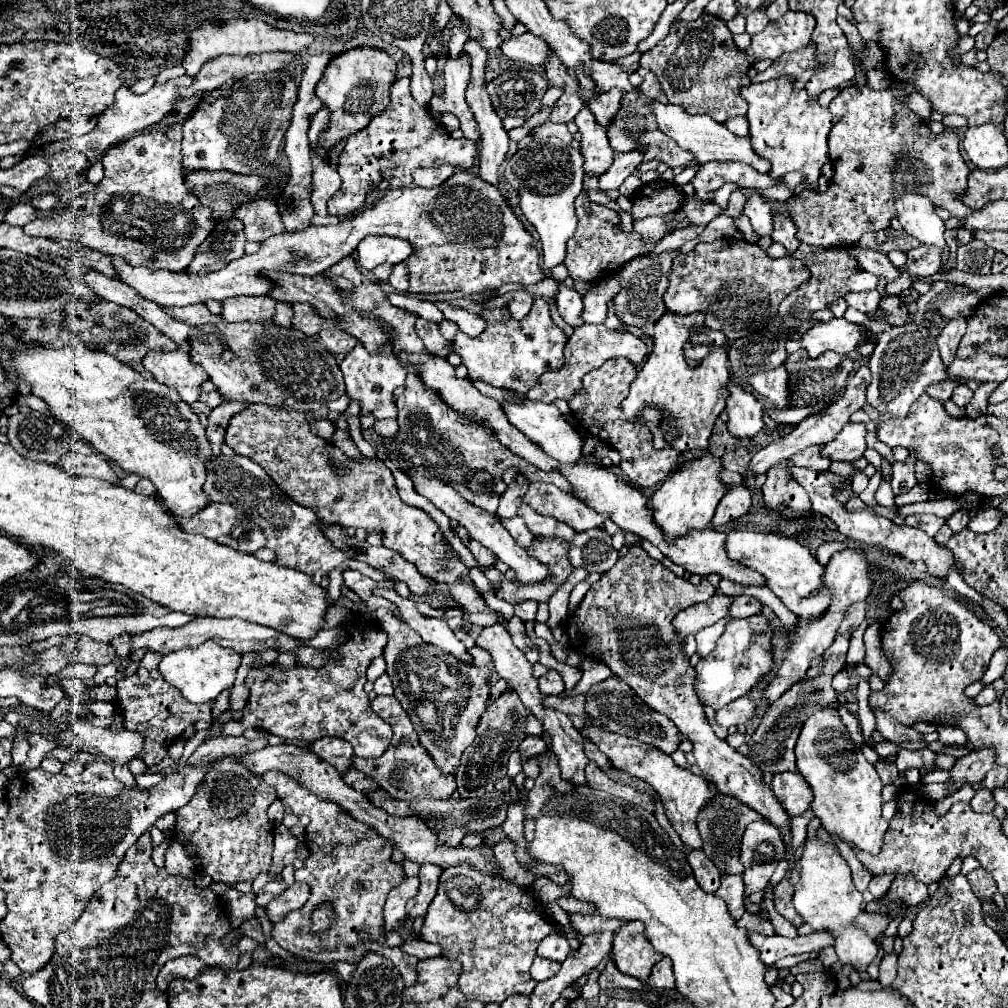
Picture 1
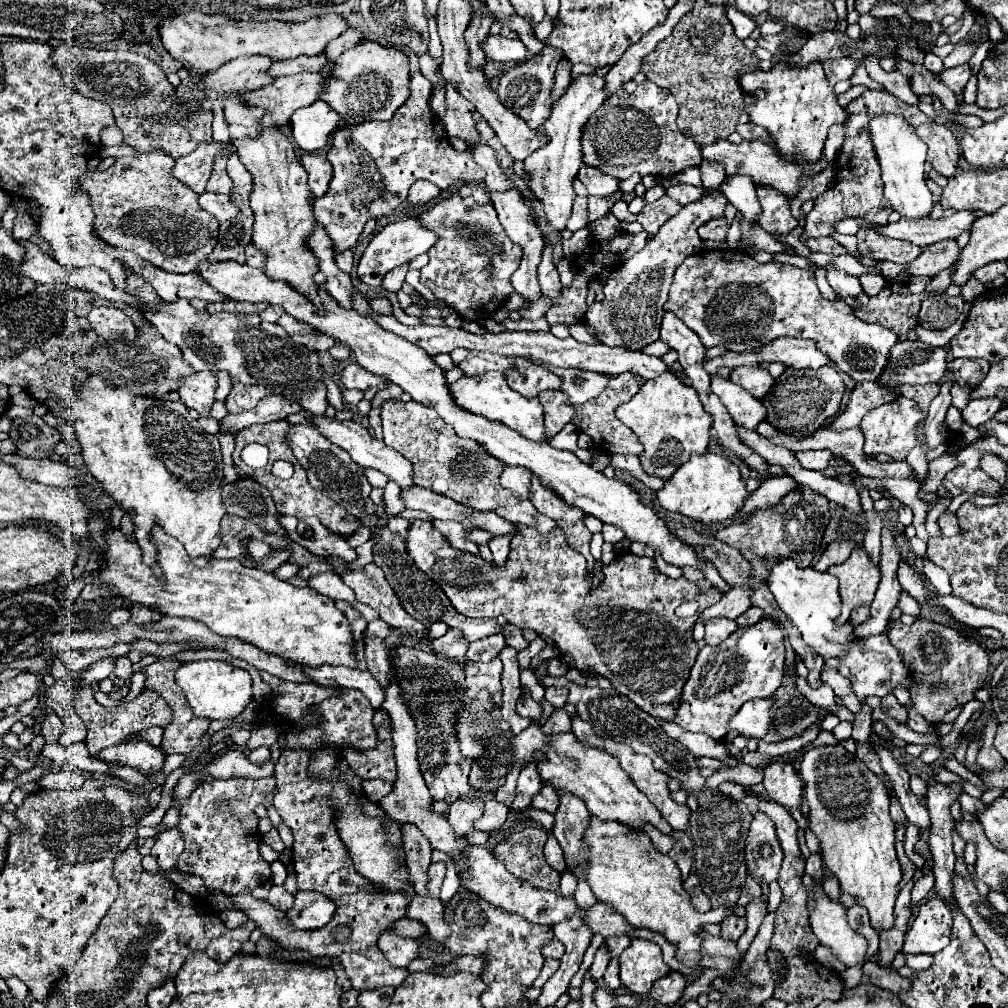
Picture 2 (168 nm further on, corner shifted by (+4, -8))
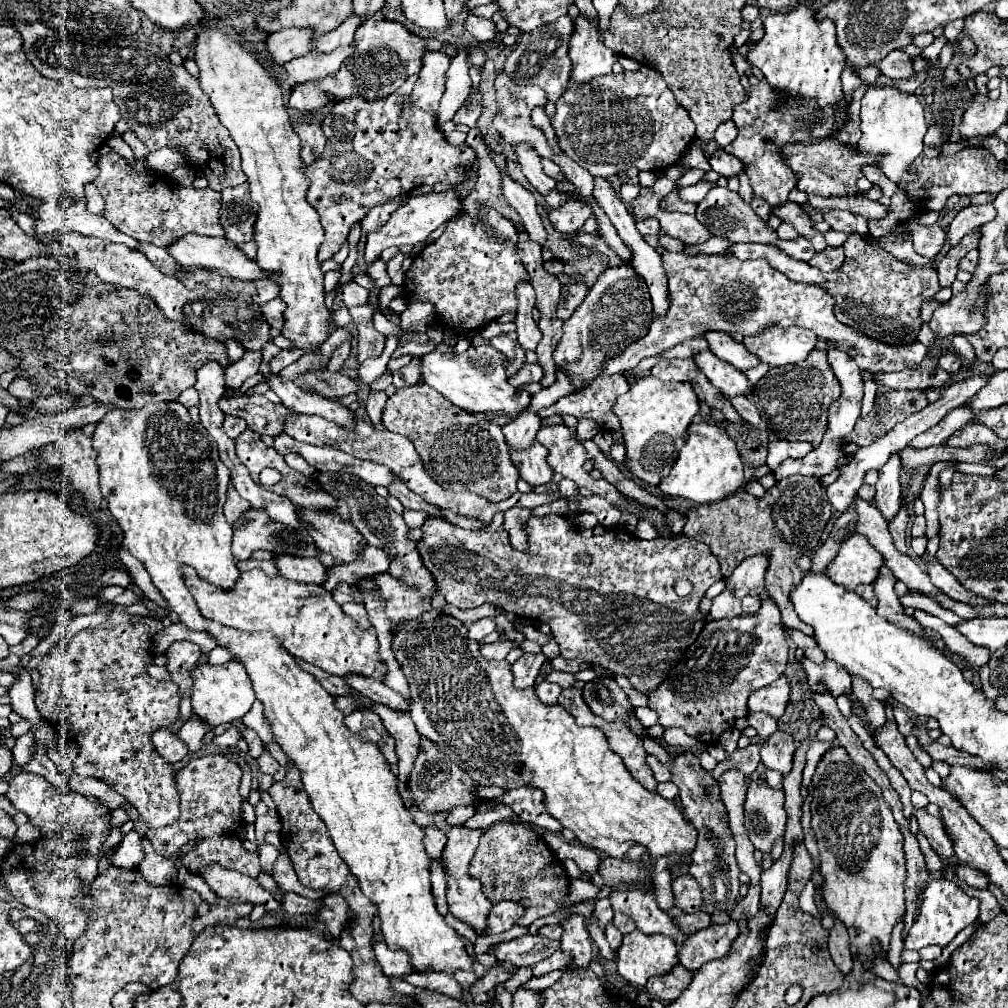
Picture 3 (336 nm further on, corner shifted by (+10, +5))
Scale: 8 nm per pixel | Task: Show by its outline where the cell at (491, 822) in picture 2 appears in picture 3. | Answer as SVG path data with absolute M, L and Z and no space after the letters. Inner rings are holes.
M455 807L455 809L449 813L449 815L451 815L449 819L451 819L453 825L463 825L469 817L475 815L475 811L477 811L475 807Z

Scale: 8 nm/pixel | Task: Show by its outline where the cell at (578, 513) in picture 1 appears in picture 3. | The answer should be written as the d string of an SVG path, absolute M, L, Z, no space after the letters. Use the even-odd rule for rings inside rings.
M535 443L521 453L513 451L511 461L519 469L521 479L527 481L531 487L551 485L555 471L551 471L551 465L547 463L547 449L541 443Z

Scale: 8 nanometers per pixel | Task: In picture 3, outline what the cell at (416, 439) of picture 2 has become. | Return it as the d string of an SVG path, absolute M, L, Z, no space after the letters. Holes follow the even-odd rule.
M417 383L417 385L395 391L385 403L383 423L387 431L395 431L407 437L415 445L415 451L419 453L423 467L441 487L451 489L451 491L471 491L471 493L483 495L487 501L493 501L493 503L503 501L511 497L511 491L517 491L519 473L517 473L517 467L511 463L509 447L505 445L501 427L489 421L487 415L471 415L463 411L461 407L447 403L447 399L443 399L439 393L435 393L425 383Z

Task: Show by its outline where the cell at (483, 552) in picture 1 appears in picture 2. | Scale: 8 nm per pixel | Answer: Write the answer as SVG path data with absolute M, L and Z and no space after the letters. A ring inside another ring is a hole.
M433 520L433 526L447 538L447 542L463 552L471 552L471 554L479 554L477 544L471 542L469 538L465 538L465 530L461 528L461 524L457 522L447 522L447 520Z

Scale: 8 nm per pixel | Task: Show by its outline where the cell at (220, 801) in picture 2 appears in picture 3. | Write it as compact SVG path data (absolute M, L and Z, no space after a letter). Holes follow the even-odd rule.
M205 755L191 759L183 769L175 775L177 791L181 797L181 817L171 827L147 831L145 835L151 839L153 849L159 855L173 857L189 871L197 873L199 867L211 867L211 863L219 863L221 867L245 873L249 877L257 877L261 873L259 855L251 853L243 847L241 839L241 795L239 795L239 781L241 769L237 763L225 759L223 755ZM197 841L197 845L183 853L181 847Z

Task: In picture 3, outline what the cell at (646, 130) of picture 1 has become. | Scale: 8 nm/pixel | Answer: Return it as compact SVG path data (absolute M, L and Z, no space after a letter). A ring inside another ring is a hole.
M645 65L637 71L625 71L621 75L603 75L581 87L569 85L557 101L557 111L551 123L555 127L557 143L565 155L585 167L591 175L601 177L613 177L629 167L637 167L639 171L659 171L671 167L683 157L685 149L695 139L695 125L691 123L687 111L673 99L663 75Z

